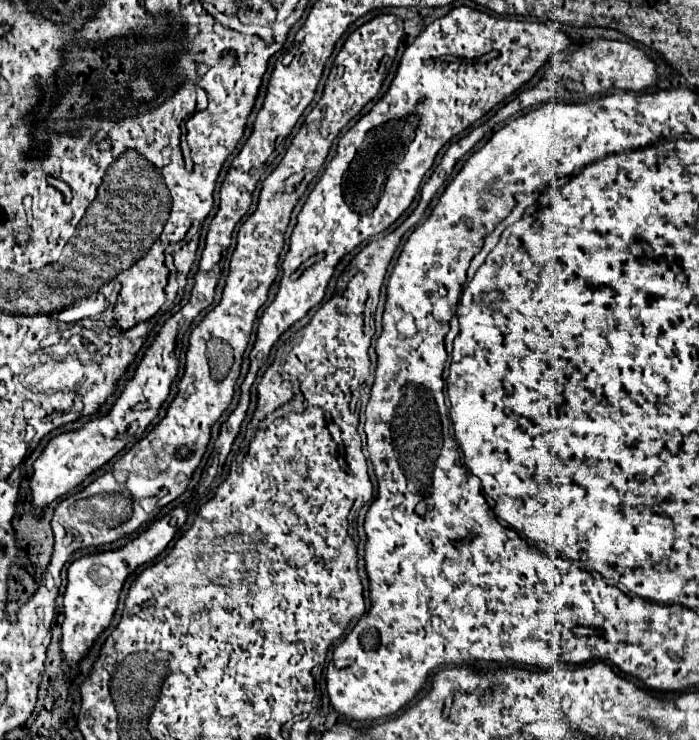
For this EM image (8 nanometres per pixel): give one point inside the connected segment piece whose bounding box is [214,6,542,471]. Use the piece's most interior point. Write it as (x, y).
(463, 64)

